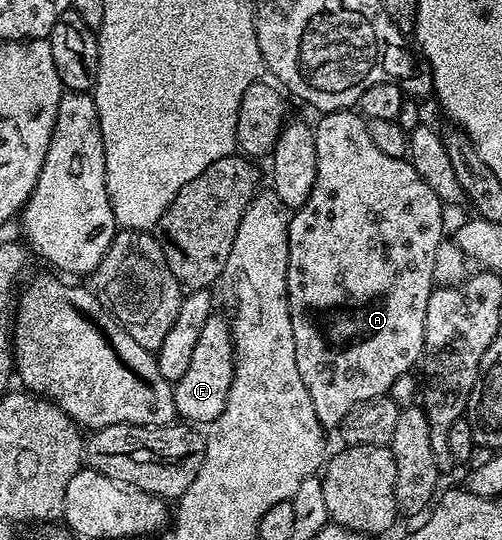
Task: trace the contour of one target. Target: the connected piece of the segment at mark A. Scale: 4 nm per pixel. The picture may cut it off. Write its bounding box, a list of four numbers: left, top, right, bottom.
[287,110,446,429]

